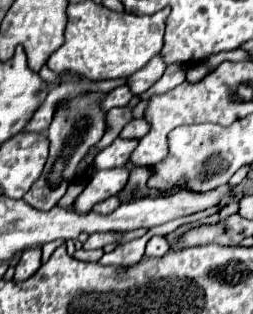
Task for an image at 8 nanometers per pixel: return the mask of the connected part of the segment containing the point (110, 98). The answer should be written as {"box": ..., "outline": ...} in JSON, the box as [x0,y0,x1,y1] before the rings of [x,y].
{"box":[101,85,133,111],"outline":[[[121,85],[121,87],[117,87],[105,95],[105,101],[101,101],[101,109],[109,111],[113,107],[125,107],[131,99],[133,99],[133,95],[131,95],[129,87]]]}

